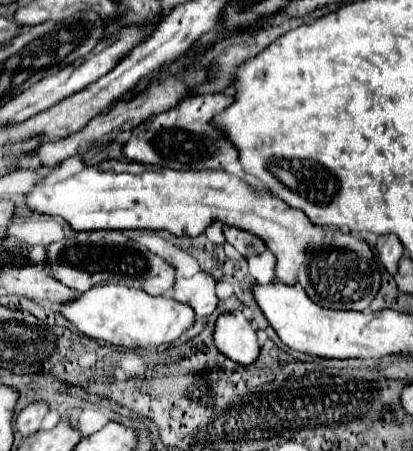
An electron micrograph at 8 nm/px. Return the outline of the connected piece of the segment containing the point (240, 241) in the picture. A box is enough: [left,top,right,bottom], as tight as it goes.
[224,227,266,257]

